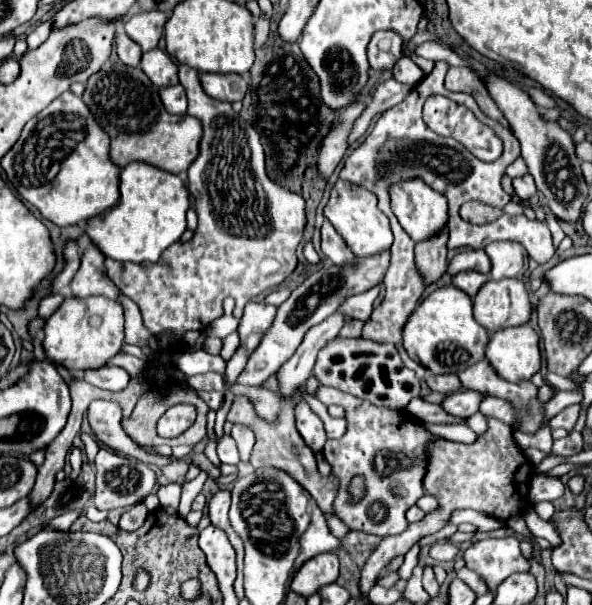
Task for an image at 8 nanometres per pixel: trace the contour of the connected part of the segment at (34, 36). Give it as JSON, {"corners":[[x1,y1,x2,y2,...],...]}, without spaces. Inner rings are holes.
{"corners":[[50,17,48,21,44,21,44,23,40,23,38,27,34,27,34,31,26,37,26,41,28,41,28,51,30,51,30,49,36,49,36,45,40,45,40,43,52,33,52,29,54,29,54,17]]}

